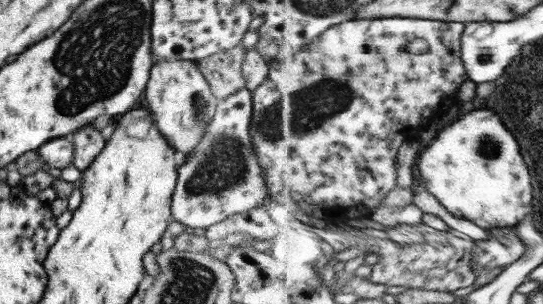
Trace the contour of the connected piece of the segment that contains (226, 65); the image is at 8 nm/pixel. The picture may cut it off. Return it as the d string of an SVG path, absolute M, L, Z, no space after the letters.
M235 45L228 51L220 51L205 60L198 60L196 69L204 77L212 96L220 101L232 93L245 88L241 75L241 64L245 51L240 45Z

